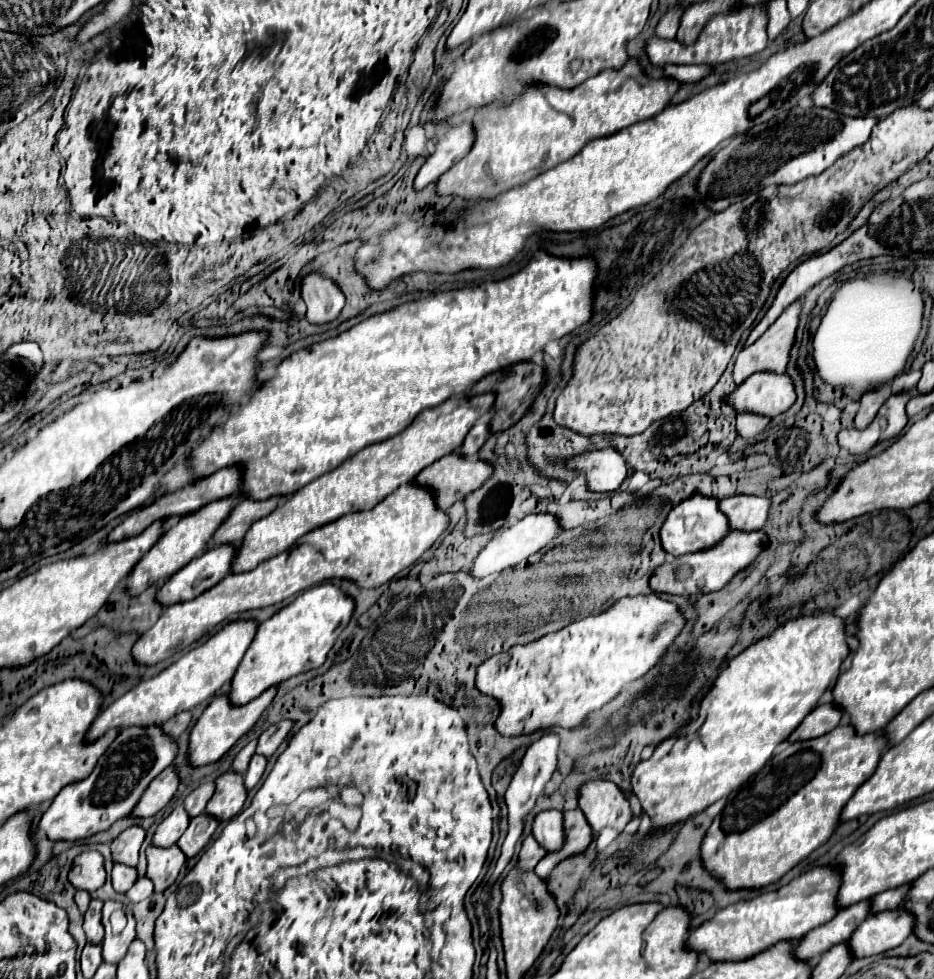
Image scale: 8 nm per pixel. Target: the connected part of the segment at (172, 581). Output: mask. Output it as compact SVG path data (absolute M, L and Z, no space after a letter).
M220 546L216 550L206 550L200 558L194 558L188 566L168 578L156 592L156 602L164 608L192 600L218 584L230 574L230 564L236 548Z

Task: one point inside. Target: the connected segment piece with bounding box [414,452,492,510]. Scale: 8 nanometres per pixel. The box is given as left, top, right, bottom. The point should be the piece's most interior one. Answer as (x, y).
(451, 478)

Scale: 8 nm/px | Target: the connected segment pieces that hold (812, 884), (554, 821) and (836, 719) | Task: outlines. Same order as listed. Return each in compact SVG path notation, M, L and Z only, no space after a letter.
M834 866L812 868L804 872L800 878L794 878L790 884L764 892L752 900L740 900L710 920L700 924L690 932L686 940L686 948L706 954L710 962L738 962L744 958L756 956L756 952L764 952L780 940L800 940L812 928L826 924L836 914L836 890L840 884L840 870Z
M544 810L536 814L532 822L532 836L544 850L556 850L556 846L562 846L564 842L562 812Z
M824 704L812 710L804 722L788 736L788 742L804 742L818 738L822 734L828 734L828 730L834 730L842 722L842 710L834 704Z

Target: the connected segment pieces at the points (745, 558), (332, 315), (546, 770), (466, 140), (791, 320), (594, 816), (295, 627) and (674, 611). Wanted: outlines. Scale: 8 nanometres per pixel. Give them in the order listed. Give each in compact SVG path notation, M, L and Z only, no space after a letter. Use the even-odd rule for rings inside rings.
M730 532L708 550L672 558L662 566L654 568L650 574L650 588L652 592L666 592L666 594L680 594L680 596L686 596L686 594L698 596L698 594L716 592L724 588L736 572L740 572L750 562L754 562L754 558L764 550L764 542L766 542L764 532L740 532L740 534Z
M310 274L302 282L302 298L308 306L306 320L310 324L326 324L340 316L344 308L344 294L332 280Z
M556 732L544 734L542 738L538 738L536 742L532 742L532 744L528 746L524 758L520 760L520 766L518 766L518 770L516 770L516 774L514 774L514 778L512 778L508 790L506 790L506 796L504 796L504 798L506 798L506 806L508 806L508 836L506 836L506 840L504 840L504 844L502 844L502 854L500 854L500 858L498 858L498 862L496 862L494 878L498 878L498 876L504 872L504 868L508 866L508 862L510 862L510 858L512 858L512 854L514 854L514 846L516 846L516 842L518 842L520 836L522 836L522 822L524 822L524 816L534 808L536 798L542 794L544 786L548 784L548 780L552 778L552 774L554 774L554 770L556 770L556 762L558 762L558 742L560 742L560 738L558 738Z
M468 120L450 126L444 136L436 142L434 152L426 158L414 178L414 190L422 190L424 186L436 182L444 170L454 166L464 154L468 154L468 146L472 146L472 126Z
M800 302L788 306L780 318L758 338L752 346L744 348L734 364L732 376L736 386L740 386L754 372L774 372L784 374L788 364L788 352L794 344L796 324L800 314Z
M590 780L582 784L578 790L578 808L584 812L594 832L602 828L616 828L622 832L632 818L628 798L608 780Z
M330 582L318 584L298 594L288 606L284 606L280 612L276 612L272 618L258 626L254 640L248 646L232 678L232 688L228 694L230 704L244 706L250 700L258 698L268 688L278 686L292 676L322 666L336 638L350 622L352 612L354 612L352 598L342 594Z
M656 594L622 598L610 610L606 610L598 616L588 616L580 622L572 622L570 626L566 626L554 634L548 634L536 642L530 642L526 646L514 646L508 652L500 652L500 654L488 658L486 662L482 662L478 666L476 688L482 694L492 696L500 702L502 714L496 720L496 730L502 736L522 736L528 732L536 732L540 728L548 728L552 724L560 724L564 728L574 728L584 720L584 716L588 712L602 708L606 702L610 702L626 682L634 682L636 678L642 678L650 668L654 668L654 664L660 660L666 646L678 636L682 622L684 622L684 618L678 612L678 608L670 602L660 600ZM646 632L650 634L650 638L640 642L638 638L642 634L646 636Z

